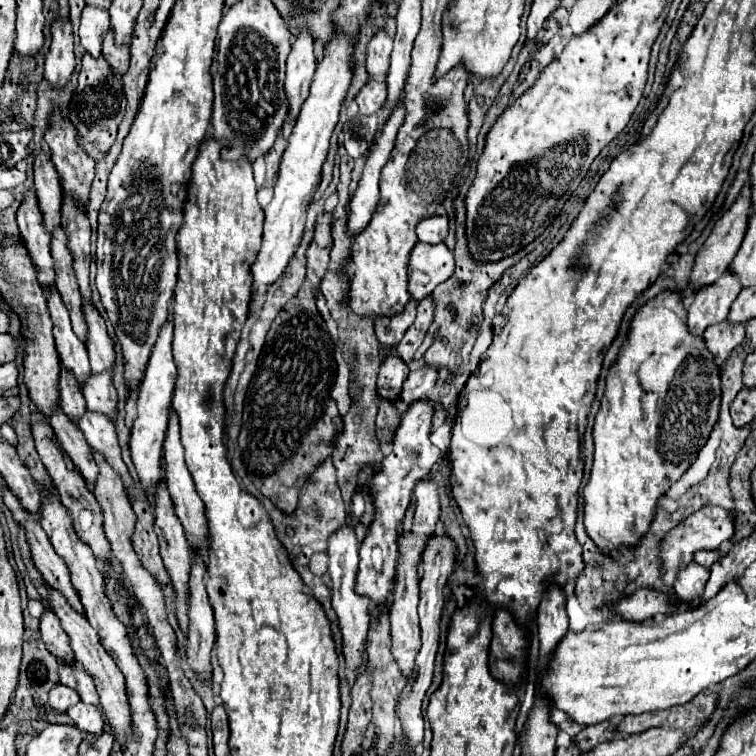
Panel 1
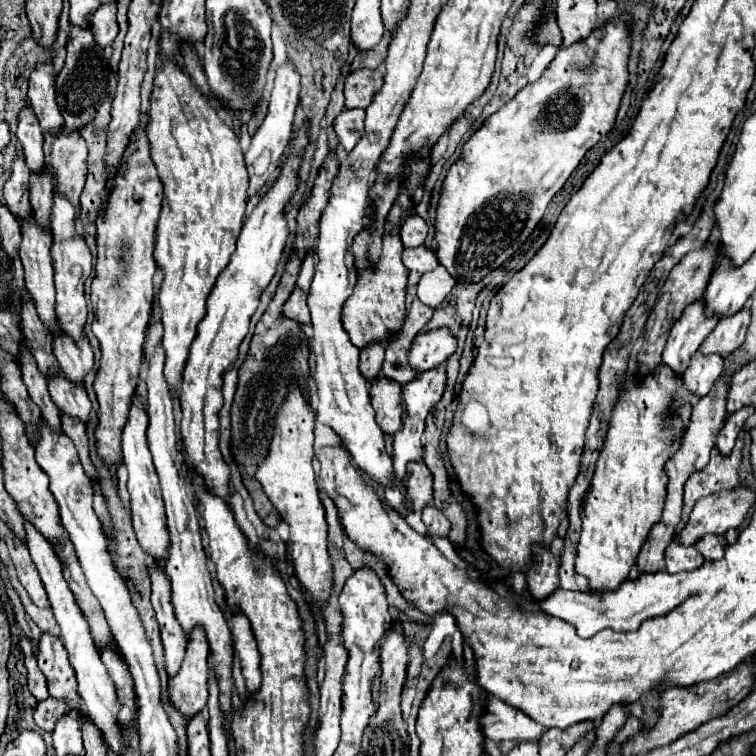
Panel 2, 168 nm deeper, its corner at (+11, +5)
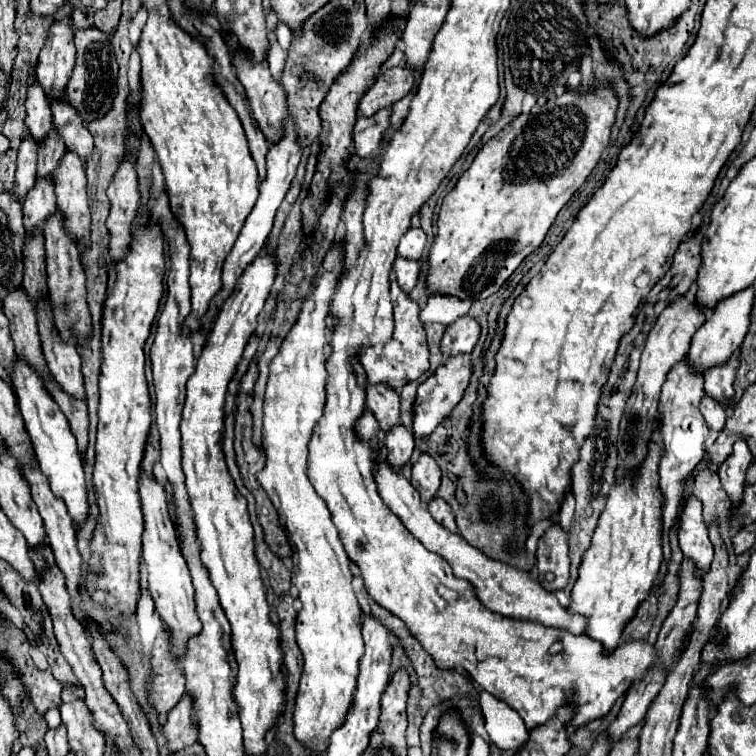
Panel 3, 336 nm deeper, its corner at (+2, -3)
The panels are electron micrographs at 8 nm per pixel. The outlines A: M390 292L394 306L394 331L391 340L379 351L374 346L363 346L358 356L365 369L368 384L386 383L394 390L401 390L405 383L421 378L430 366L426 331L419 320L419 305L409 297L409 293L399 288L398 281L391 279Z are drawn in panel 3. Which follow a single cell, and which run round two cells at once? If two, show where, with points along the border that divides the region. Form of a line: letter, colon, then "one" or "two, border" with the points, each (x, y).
A: one

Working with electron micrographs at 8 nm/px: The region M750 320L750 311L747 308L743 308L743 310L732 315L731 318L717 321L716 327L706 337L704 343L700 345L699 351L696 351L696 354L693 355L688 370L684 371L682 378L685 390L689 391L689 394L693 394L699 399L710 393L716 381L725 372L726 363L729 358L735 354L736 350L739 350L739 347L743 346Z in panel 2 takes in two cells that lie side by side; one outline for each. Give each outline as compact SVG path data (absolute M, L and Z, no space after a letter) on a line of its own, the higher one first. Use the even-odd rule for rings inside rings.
M743 308L731 318L717 321L716 327L700 345L700 354L717 354L728 361L743 346L750 320L750 311Z
M700 350L693 355L688 370L684 371L685 390L693 394L697 399L705 397L710 393L716 381L725 372L726 363L717 354L703 355Z

